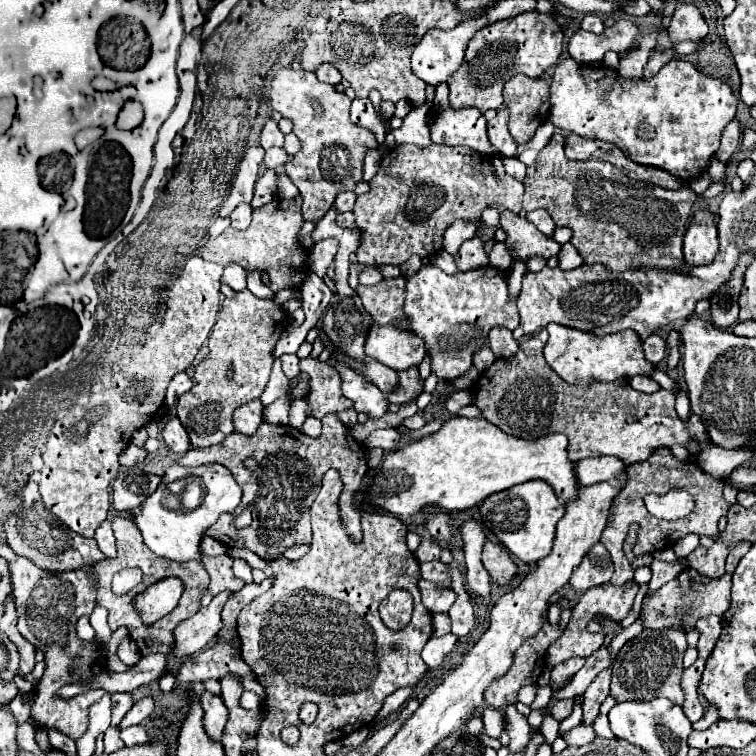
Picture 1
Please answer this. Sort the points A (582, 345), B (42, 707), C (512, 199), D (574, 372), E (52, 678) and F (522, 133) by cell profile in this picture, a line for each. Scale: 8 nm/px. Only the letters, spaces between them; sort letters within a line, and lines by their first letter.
A D
B E
C
F

